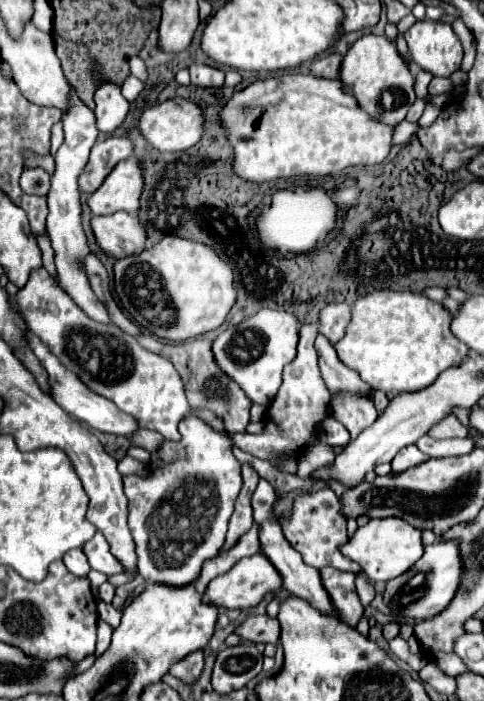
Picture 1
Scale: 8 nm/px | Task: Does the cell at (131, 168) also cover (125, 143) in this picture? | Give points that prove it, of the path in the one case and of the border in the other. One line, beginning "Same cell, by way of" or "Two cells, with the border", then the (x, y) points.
Two cells, with the border (89, 195), (96, 192), (98, 187), (103, 185), (105, 178), (109, 177), (110, 171), (113, 171), (113, 168), (121, 160), (126, 160), (134, 155)

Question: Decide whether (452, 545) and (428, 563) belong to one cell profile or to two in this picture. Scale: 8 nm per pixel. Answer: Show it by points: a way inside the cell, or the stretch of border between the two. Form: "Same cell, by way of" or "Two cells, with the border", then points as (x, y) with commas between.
Same cell, by way of (439, 553)

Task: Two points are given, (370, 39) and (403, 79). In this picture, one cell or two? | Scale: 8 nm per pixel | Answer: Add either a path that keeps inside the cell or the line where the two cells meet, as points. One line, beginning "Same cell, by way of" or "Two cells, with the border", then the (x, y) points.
Same cell, by way of (379, 75)

